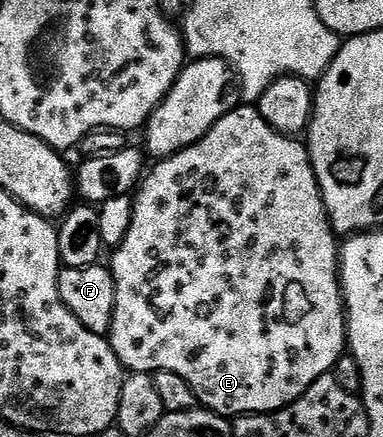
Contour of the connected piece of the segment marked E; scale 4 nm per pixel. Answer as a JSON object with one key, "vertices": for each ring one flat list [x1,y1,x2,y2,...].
{"vertices":[[249,103,238,104,236,109,232,109,227,115,223,115,213,126,211,131,207,131,207,135,203,135,201,141,196,141,191,147,180,149,178,153,173,154,156,162,157,166,150,168,144,174,143,180,140,182,139,188,136,190,135,196,132,198,133,214,131,215,131,223,127,227,127,235,123,235,123,243,119,243,112,250,113,262,111,268,113,270,113,278,115,279,115,311,111,319,111,327,107,334,109,346,115,351,115,355,120,359,122,366,129,373,152,373,154,375,163,371,171,371,175,375,179,375,179,379,187,379,187,383,191,387,191,391,195,391,198,402,204,408,210,409,212,413,219,413,223,417,236,419,242,415,251,413,273,413,276,409,282,409,291,404,295,399,299,399,307,391,307,387,311,387,311,383,315,383,315,379,332,374,333,368,337,366,340,357,346,356,347,342,345,339,345,300,341,297,341,262,339,260,339,237,333,232,333,224,329,222,329,212,323,203,323,195,321,188,317,182,317,176,313,170,313,164,309,158,308,148,304,144,299,143,300,140,294,139,292,136,285,136,280,131,273,129,268,125,267,120,257,107]]}

